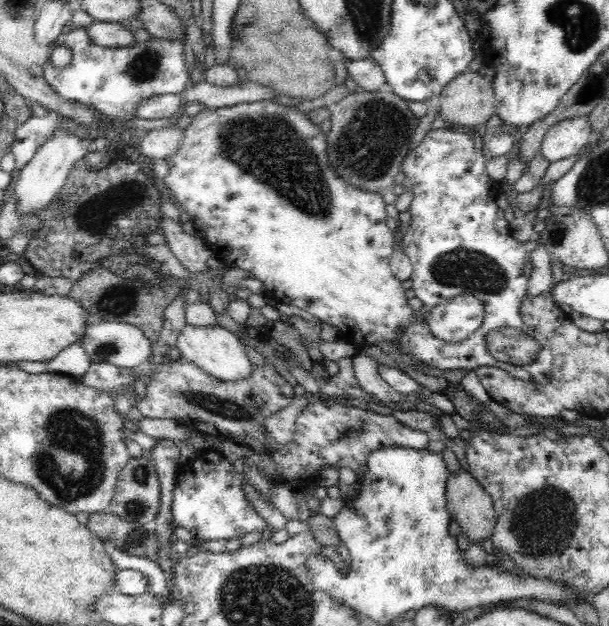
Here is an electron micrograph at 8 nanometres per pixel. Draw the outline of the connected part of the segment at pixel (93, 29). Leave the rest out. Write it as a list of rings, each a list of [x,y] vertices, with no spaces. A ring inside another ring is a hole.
[[[94,21],[88,27],[88,39],[95,46],[122,48],[131,47],[135,42],[134,33],[122,24]]]

